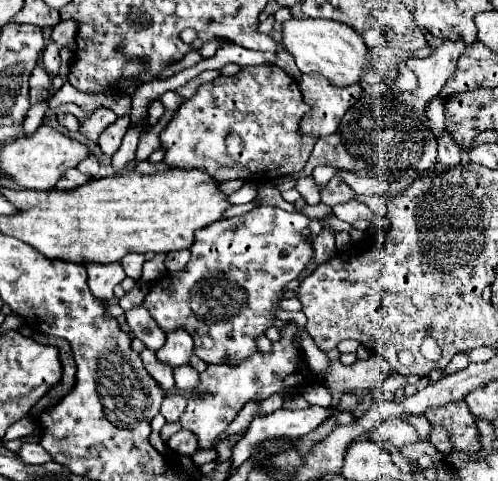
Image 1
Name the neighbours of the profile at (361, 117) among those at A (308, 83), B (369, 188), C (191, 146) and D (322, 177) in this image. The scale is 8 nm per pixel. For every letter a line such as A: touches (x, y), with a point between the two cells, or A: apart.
A: touches (342, 117)
B: touches (344, 168)
C: touches (304, 165)
D: touches (323, 164)

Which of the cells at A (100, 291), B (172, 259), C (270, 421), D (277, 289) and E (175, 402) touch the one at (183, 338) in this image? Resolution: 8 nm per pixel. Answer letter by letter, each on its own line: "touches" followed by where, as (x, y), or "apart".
A: apart
B: apart
C: apart
D: touches (188, 334)
E: apart

